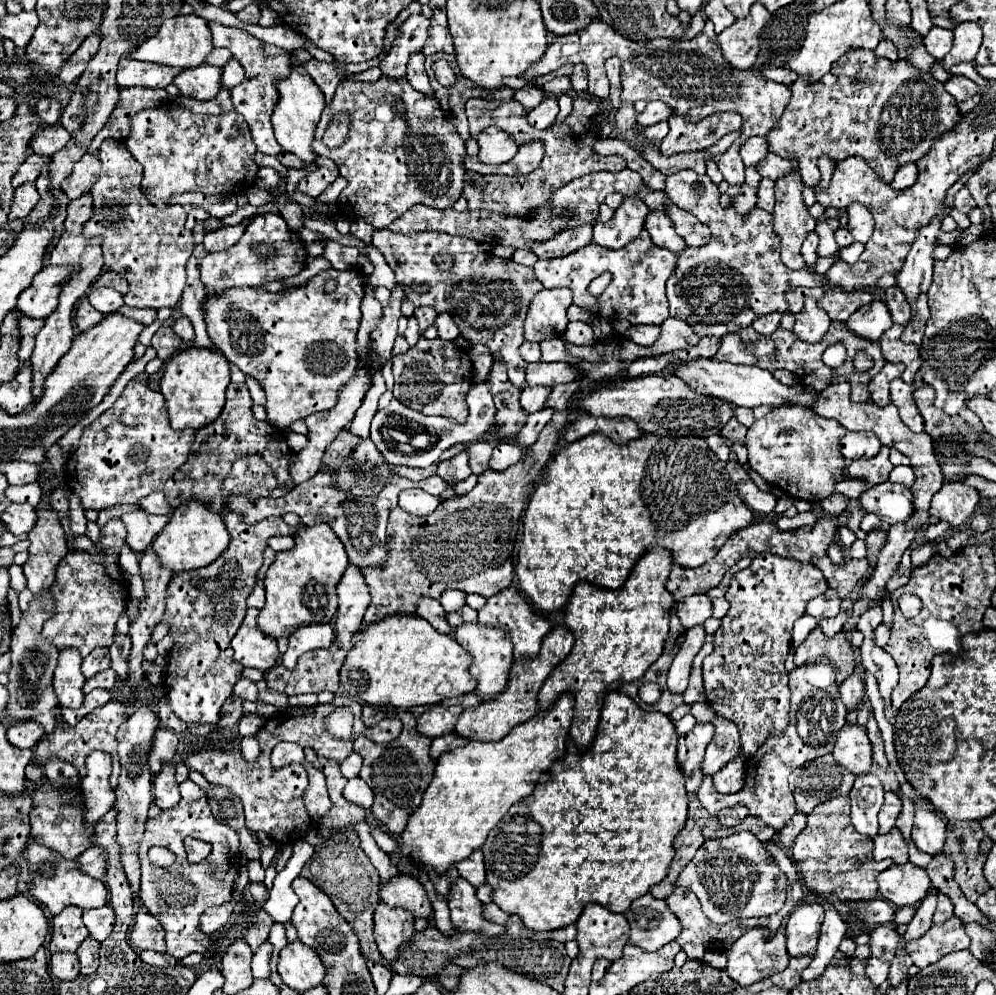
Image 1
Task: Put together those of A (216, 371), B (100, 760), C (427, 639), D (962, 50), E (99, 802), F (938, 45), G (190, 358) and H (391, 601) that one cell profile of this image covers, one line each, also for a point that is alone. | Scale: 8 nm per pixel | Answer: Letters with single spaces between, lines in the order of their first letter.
A G
B E
C
D
F
H

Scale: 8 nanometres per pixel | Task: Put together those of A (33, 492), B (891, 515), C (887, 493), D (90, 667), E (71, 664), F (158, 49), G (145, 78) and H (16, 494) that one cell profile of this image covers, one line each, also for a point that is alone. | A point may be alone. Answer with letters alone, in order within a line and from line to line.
A H
B C
D
E
F
G

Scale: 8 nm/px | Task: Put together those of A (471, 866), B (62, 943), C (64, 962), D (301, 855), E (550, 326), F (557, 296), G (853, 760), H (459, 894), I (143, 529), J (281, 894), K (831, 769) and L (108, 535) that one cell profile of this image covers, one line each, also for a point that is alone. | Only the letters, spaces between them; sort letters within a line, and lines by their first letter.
A
B
C
D J
E F
G
H
I
K
L

